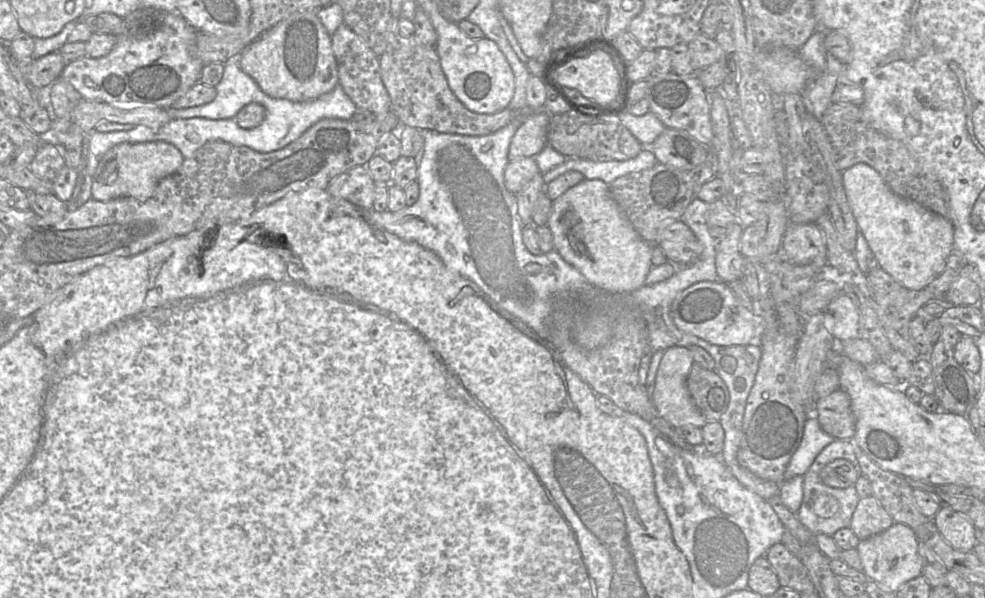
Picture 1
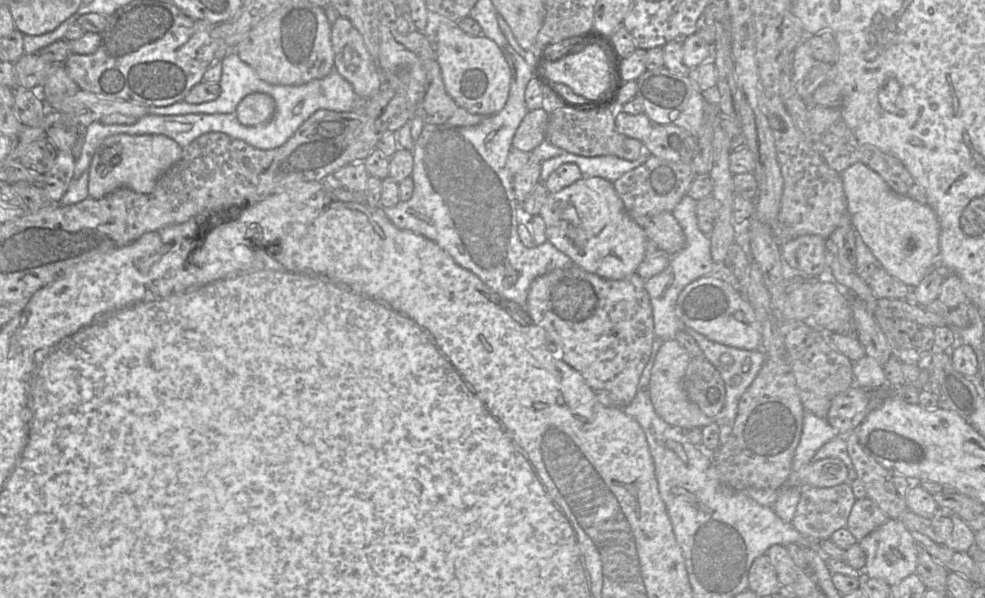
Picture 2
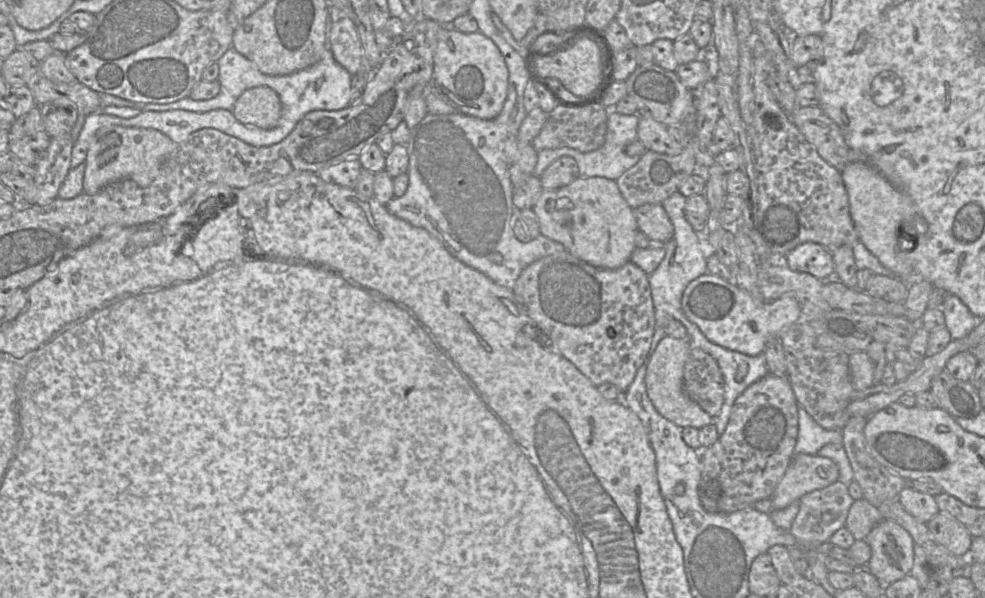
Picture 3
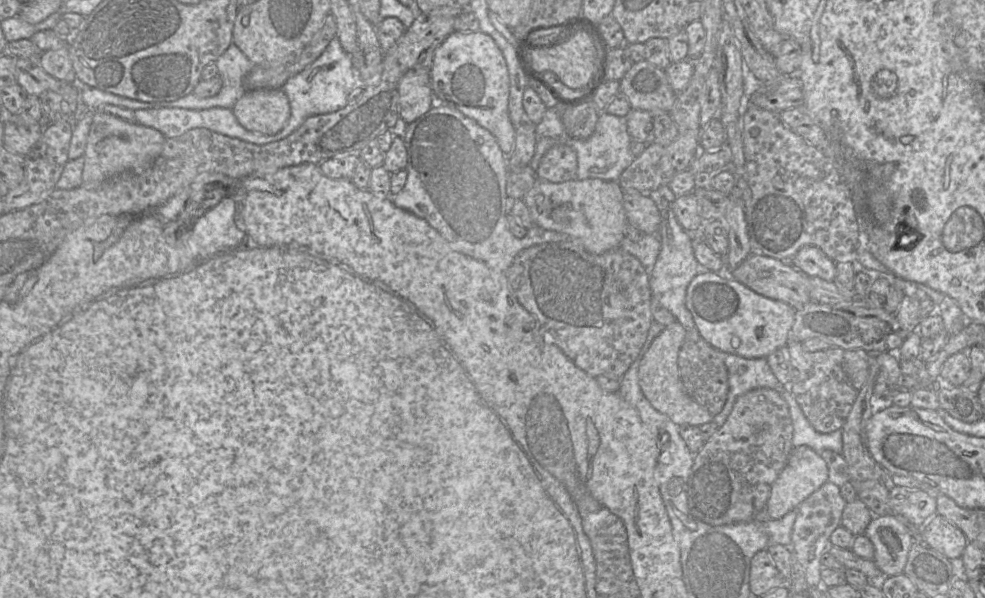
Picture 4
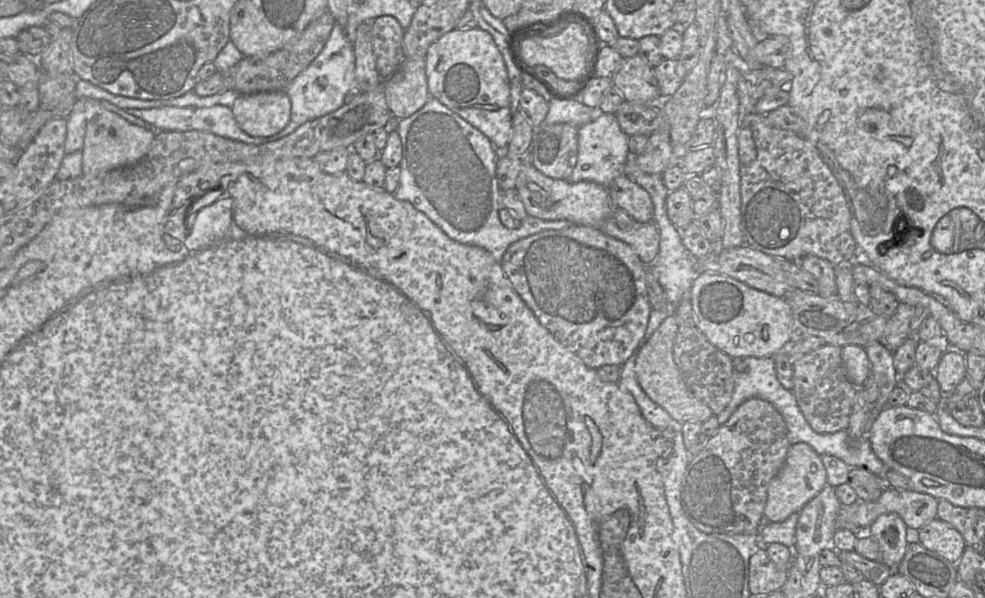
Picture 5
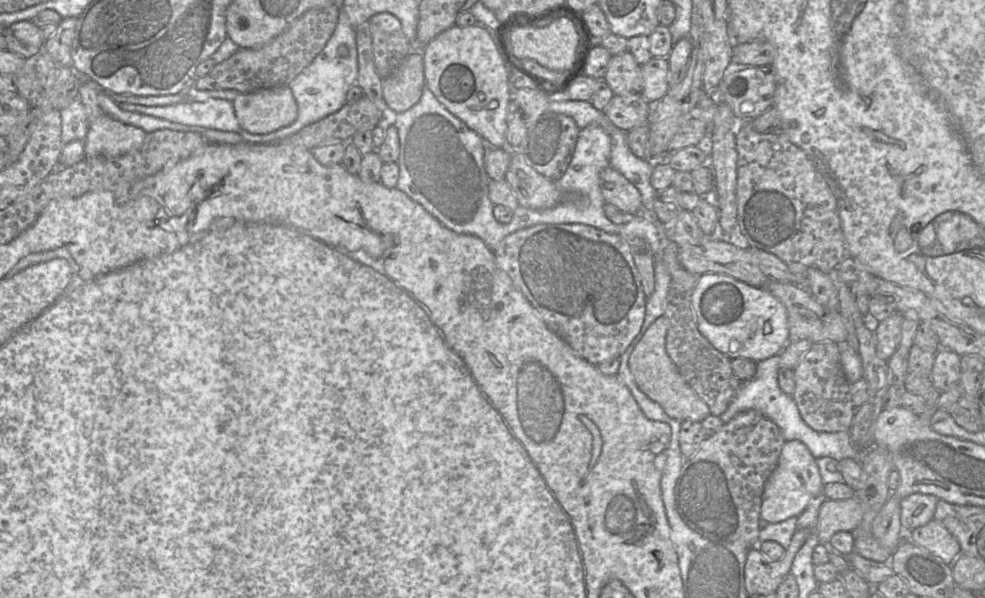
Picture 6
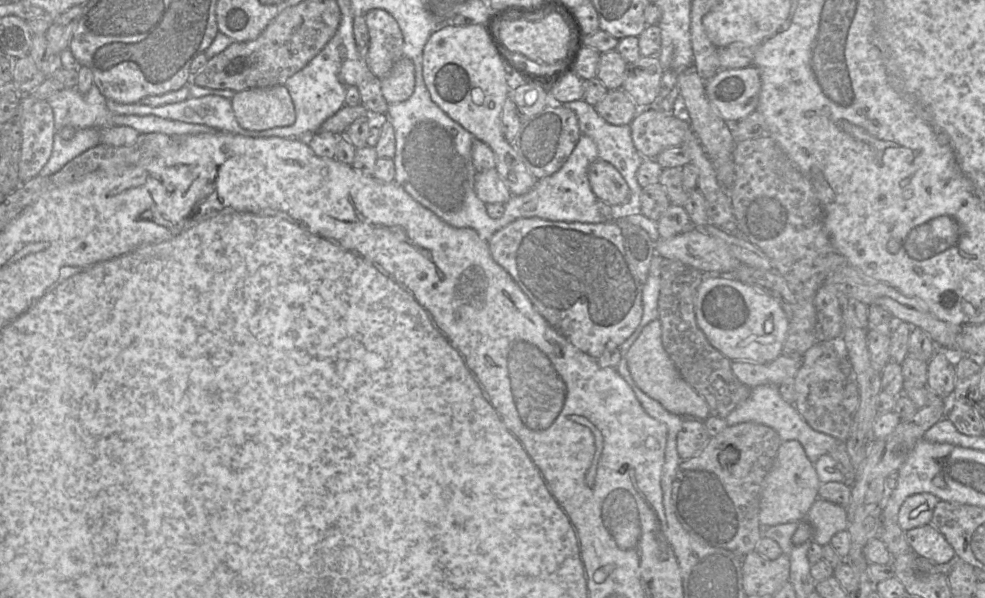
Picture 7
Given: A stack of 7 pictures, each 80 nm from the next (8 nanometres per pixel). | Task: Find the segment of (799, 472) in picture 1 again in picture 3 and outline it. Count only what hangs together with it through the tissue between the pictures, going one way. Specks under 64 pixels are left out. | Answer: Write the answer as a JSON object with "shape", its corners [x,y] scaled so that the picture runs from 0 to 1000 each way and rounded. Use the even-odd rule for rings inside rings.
{"shape":[[[812,677],[810,681],[810,699],[810,729],[806,749],[807,759],[828,761],[840,742],[855,741],[855,719],[837,717]]]}

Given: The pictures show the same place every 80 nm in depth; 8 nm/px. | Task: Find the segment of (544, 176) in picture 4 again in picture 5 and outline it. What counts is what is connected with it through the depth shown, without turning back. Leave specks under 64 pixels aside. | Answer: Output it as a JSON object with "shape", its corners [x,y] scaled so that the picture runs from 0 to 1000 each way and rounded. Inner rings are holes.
{"shape":[[[575,206],[542,214],[541,236],[531,271],[539,271],[553,294],[576,301],[585,276],[587,214]]]}

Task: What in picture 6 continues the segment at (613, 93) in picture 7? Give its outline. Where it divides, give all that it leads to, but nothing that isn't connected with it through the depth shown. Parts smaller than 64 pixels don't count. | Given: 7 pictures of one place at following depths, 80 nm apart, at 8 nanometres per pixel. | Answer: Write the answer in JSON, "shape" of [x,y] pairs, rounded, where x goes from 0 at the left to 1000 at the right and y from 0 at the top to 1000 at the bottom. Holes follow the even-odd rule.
{"shape":[[[652,157],[623,159],[612,189],[625,212],[639,221],[658,207],[660,172]]]}

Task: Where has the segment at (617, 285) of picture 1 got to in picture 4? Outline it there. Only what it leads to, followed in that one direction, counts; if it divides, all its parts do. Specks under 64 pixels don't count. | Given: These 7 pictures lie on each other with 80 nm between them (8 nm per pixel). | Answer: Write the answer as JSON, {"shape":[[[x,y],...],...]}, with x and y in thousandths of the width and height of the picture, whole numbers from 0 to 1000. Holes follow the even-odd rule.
{"shape":[[[545,296],[531,336],[544,376],[586,400],[595,418],[611,425],[629,413],[638,371],[632,343],[632,319],[626,303],[607,298],[560,306]]]}

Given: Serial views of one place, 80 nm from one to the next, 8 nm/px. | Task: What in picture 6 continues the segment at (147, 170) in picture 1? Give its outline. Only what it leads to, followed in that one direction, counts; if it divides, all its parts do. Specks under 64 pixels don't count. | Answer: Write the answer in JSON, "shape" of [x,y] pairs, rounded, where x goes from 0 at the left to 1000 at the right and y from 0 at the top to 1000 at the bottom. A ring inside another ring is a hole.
{"shape":[[[87,134],[79,149],[90,202],[85,234],[86,263],[120,263],[141,247],[149,222],[106,189],[99,174],[101,149],[93,135]]]}

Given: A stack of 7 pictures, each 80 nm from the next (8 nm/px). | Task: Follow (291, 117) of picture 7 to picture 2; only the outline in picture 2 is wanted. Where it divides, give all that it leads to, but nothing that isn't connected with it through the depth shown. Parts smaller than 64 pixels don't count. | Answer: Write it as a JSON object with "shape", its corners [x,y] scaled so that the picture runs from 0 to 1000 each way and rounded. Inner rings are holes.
{"shape":[[[255,156],[241,176],[239,194],[248,211],[261,211],[273,202],[279,191],[278,166],[268,156]]]}

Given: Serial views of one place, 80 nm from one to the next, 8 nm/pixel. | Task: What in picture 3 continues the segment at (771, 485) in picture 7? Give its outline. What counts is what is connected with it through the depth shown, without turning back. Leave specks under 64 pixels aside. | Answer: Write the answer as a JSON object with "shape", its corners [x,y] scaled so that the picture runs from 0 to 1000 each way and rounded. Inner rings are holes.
{"shape":[[[807,759],[783,829],[785,853],[800,848],[826,819],[836,818],[852,801],[851,779],[830,761]]]}

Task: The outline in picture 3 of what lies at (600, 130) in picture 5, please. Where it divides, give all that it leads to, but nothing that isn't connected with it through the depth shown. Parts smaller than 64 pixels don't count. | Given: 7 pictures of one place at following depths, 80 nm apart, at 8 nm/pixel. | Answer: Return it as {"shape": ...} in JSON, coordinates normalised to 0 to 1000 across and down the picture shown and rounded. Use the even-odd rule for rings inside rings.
{"shape":[[[619,186],[616,201],[616,222],[613,241],[606,251],[600,254],[588,254],[578,246],[565,249],[552,249],[545,256],[546,268],[542,283],[542,293],[548,298],[553,283],[563,268],[571,261],[581,263],[588,283],[589,298],[613,296],[626,301],[635,286],[646,276],[651,261],[638,261],[635,254],[636,246],[647,232],[647,212],[650,194],[646,189],[643,192],[632,192],[625,186]]]}

